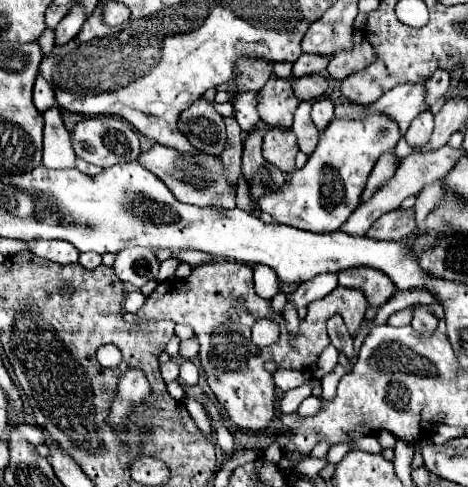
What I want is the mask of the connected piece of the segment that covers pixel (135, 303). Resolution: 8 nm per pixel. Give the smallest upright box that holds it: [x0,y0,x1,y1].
[123,291,145,313]

